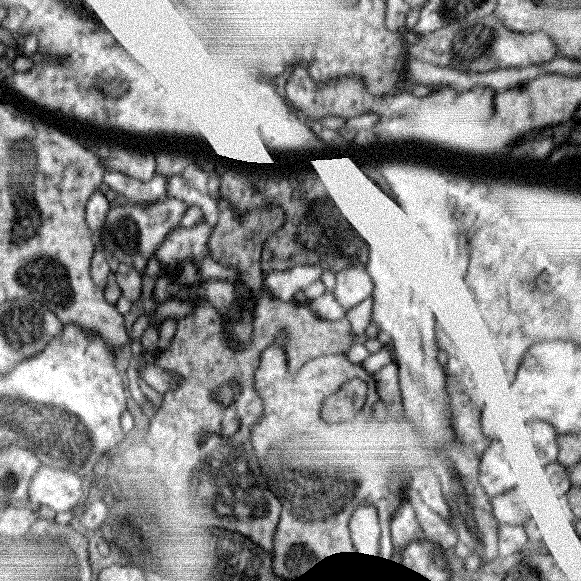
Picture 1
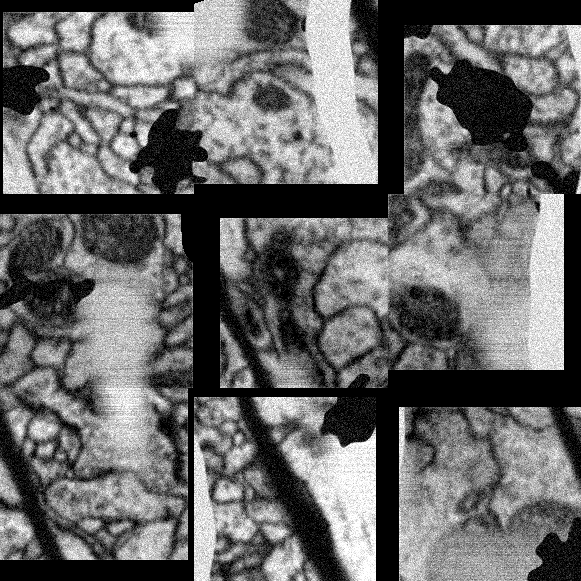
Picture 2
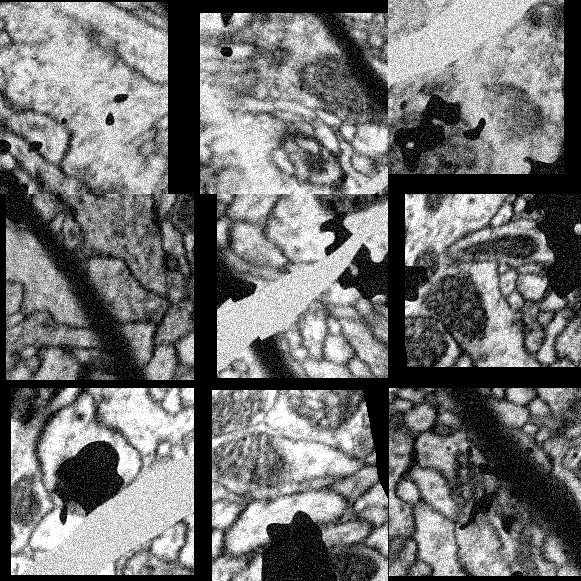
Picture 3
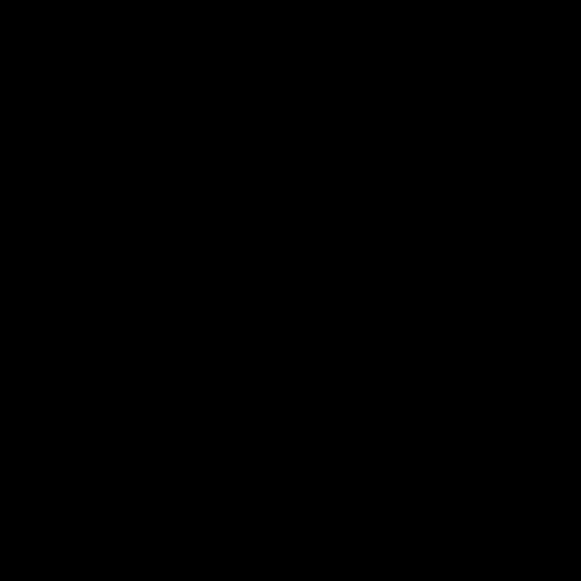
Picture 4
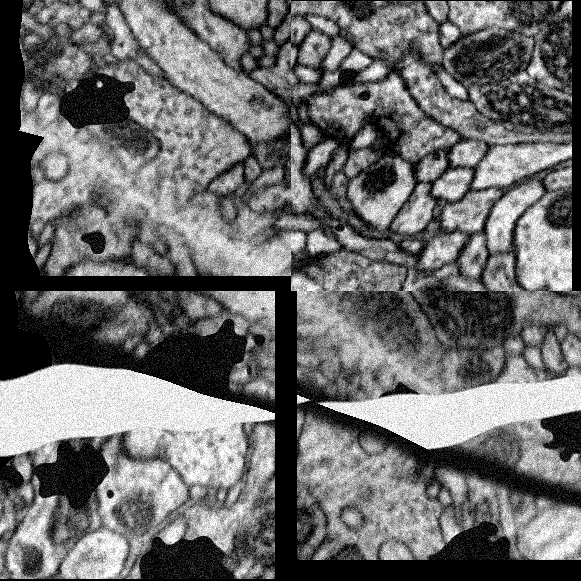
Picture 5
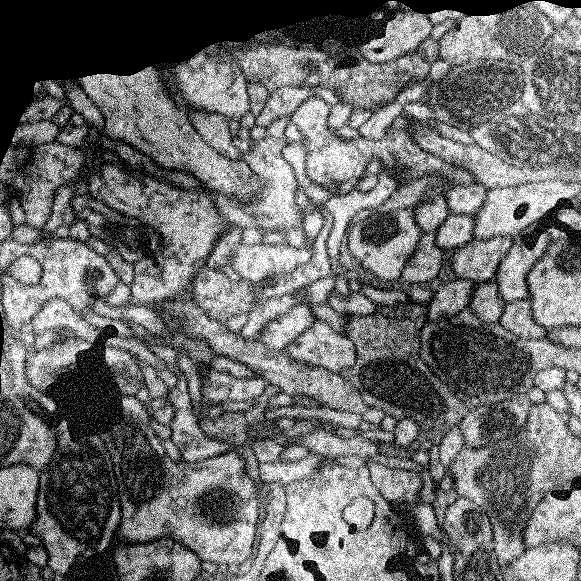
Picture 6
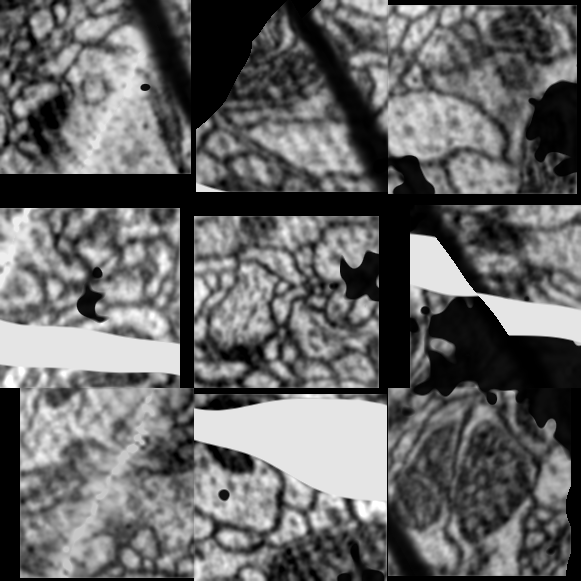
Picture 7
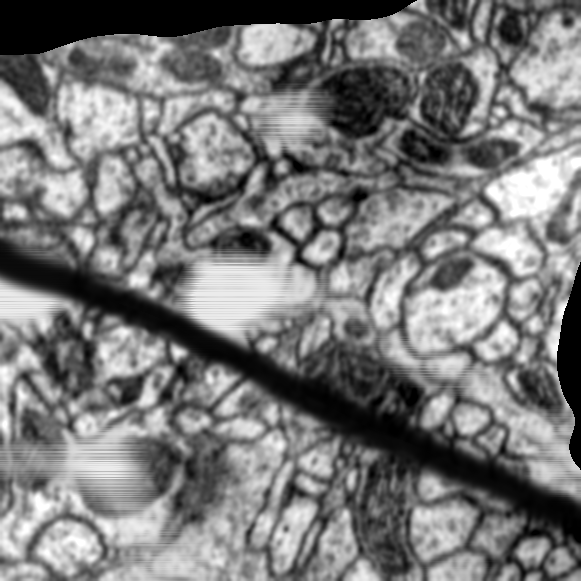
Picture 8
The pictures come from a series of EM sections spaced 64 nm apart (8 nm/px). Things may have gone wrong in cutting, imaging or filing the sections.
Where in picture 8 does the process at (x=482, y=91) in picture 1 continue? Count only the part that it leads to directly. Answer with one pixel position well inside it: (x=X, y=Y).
(x=335, y=208)

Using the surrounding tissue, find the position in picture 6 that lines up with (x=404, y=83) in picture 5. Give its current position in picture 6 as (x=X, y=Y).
(x=401, y=135)

